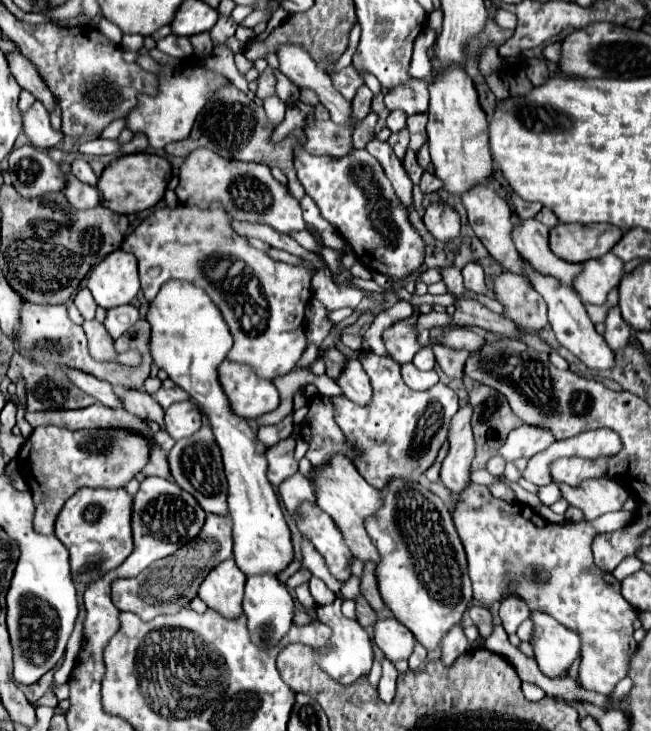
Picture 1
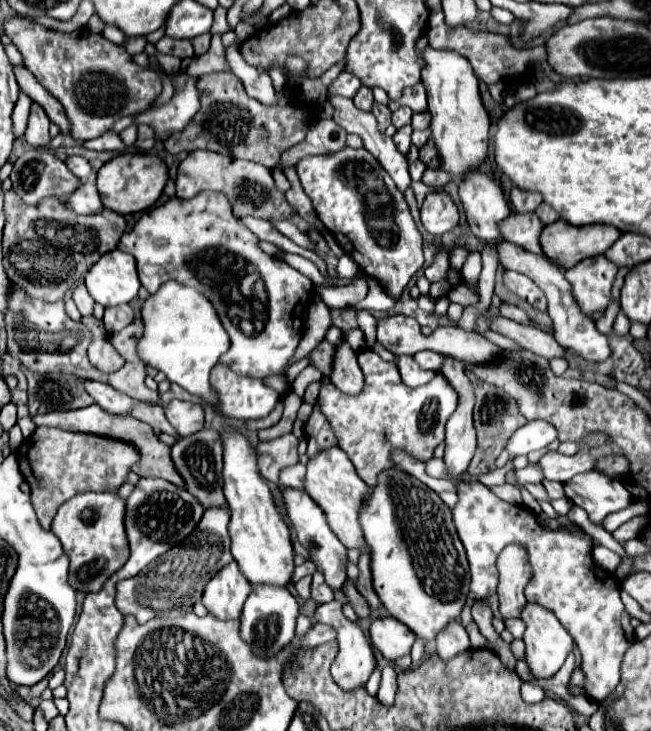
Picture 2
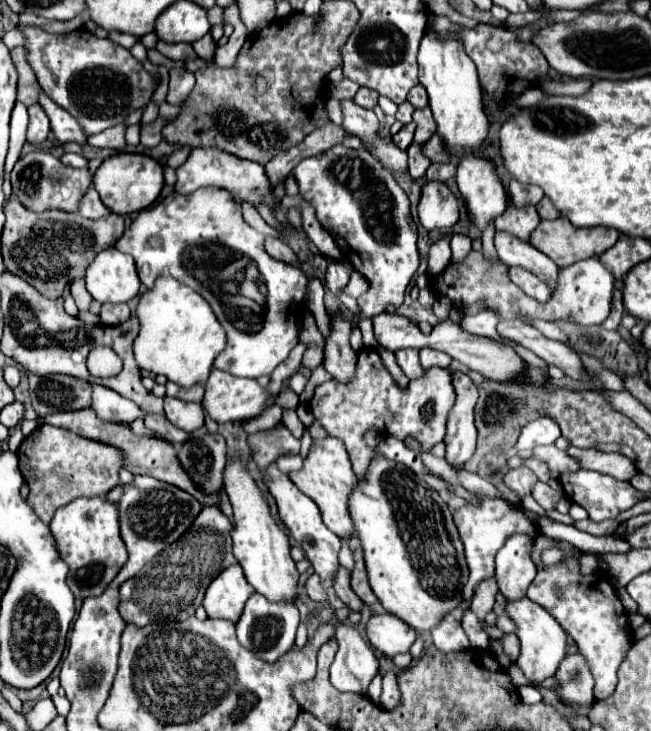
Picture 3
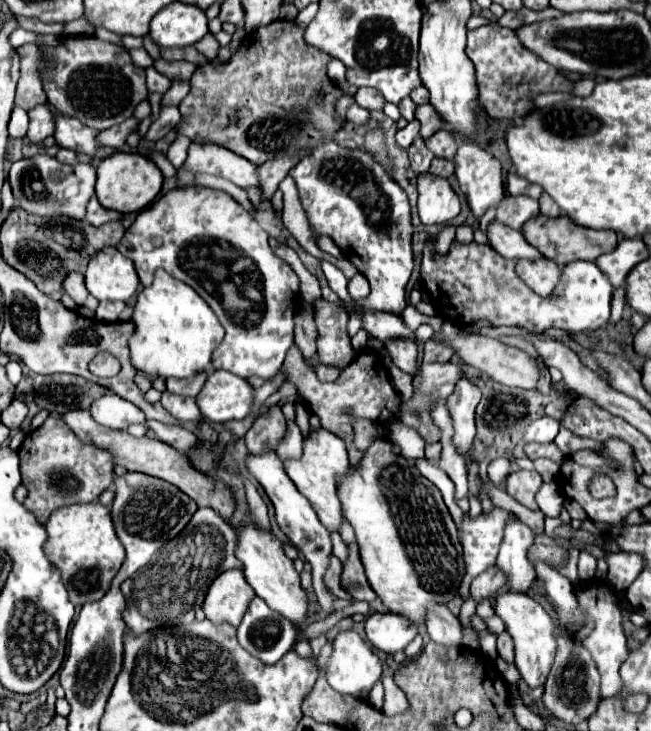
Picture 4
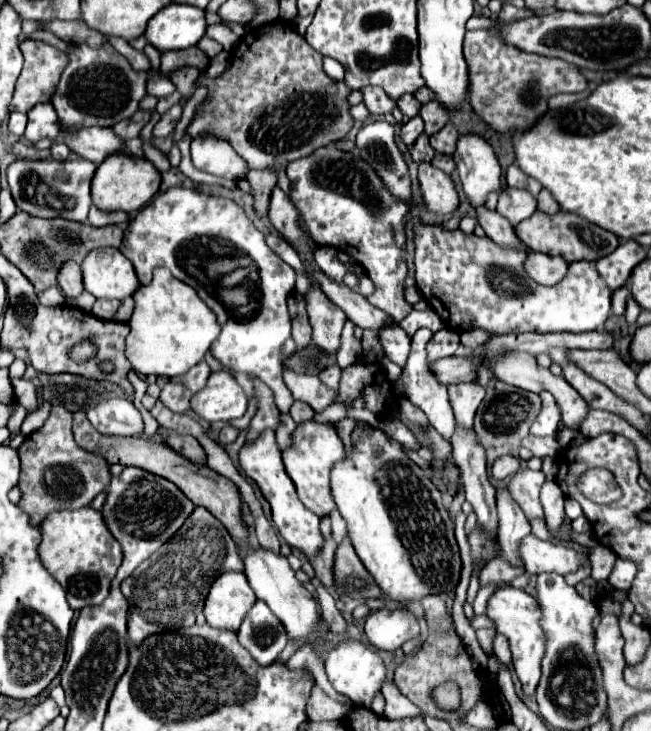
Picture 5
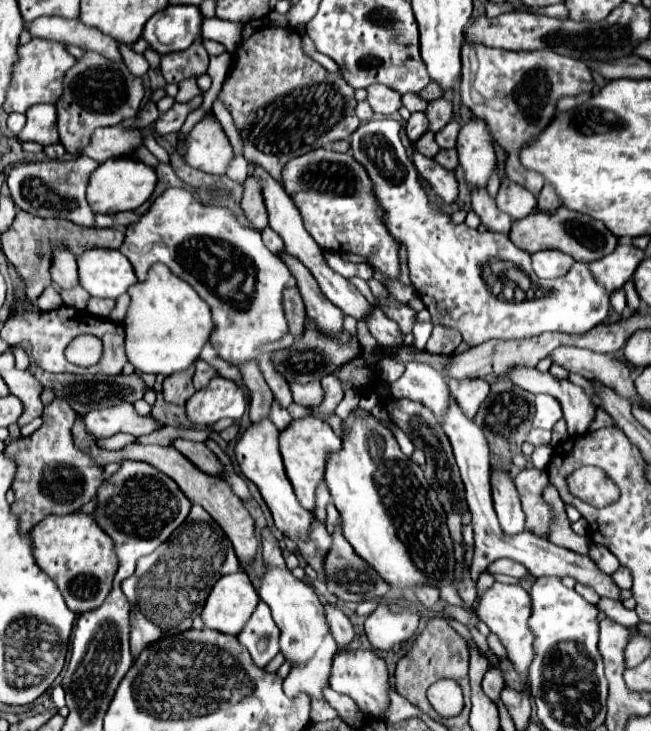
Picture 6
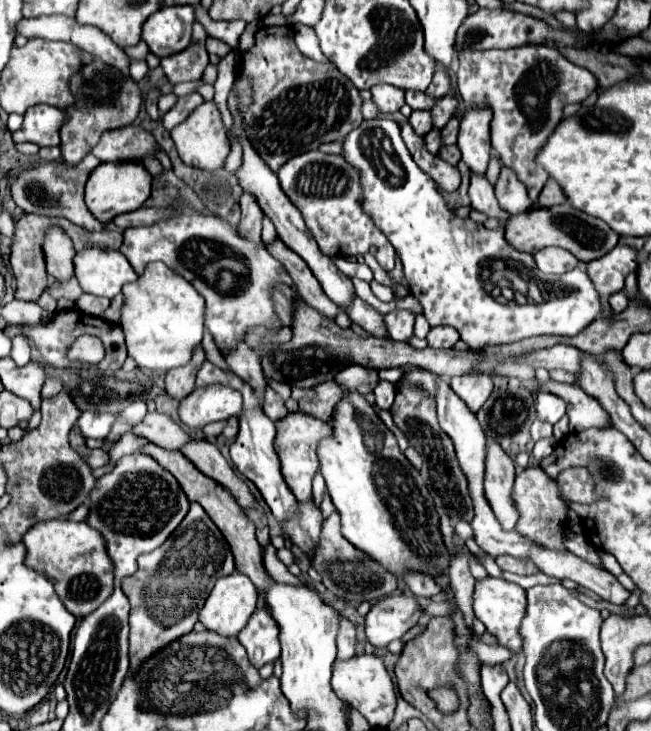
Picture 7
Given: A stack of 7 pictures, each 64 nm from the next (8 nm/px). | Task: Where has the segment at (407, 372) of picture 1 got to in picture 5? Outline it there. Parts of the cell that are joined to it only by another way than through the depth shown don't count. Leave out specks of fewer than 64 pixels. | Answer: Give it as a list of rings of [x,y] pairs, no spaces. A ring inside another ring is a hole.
[[[388,324],[378,334],[380,334],[380,344],[384,348],[384,354],[392,362],[404,366],[406,358],[408,358],[408,352],[410,352],[410,338],[400,328],[400,324]]]

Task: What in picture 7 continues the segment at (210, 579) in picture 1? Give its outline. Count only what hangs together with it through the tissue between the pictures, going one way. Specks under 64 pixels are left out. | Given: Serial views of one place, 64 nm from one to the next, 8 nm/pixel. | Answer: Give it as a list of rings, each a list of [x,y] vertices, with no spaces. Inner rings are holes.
[[[240,572],[218,580],[206,604],[198,612],[198,620],[212,632],[232,638],[246,626],[256,610],[258,592],[254,584]]]

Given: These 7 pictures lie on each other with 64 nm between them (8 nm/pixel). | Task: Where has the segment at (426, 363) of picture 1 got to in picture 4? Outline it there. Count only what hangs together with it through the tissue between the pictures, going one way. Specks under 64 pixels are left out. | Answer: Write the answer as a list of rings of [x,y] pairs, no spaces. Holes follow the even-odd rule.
[[[430,338],[424,344],[424,362],[444,362],[450,360],[454,354],[454,350],[442,342],[438,342],[436,338]]]

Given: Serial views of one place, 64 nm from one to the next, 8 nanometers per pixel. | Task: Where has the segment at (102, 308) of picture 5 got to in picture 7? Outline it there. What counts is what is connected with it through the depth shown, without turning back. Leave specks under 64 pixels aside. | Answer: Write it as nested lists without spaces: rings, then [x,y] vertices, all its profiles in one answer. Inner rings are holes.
[[[82,294],[76,300],[76,310],[90,314],[90,316],[100,316],[108,306],[110,306],[108,298],[98,298],[98,296],[92,296],[92,294]]]

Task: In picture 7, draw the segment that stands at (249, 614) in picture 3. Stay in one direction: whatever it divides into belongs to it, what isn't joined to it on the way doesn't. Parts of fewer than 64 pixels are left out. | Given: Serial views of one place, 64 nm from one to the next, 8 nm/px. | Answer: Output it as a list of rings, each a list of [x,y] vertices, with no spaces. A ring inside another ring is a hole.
[[[262,600],[258,604],[258,610],[248,620],[246,628],[238,634],[238,640],[246,648],[254,668],[262,668],[264,664],[274,662],[280,656],[278,626],[268,614]]]

